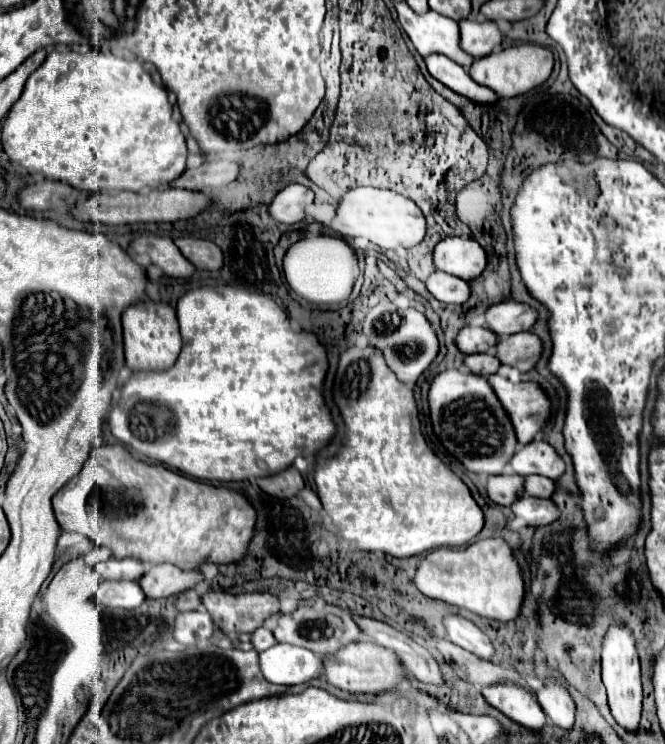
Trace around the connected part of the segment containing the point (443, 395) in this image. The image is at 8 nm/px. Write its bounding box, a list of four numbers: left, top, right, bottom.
[428,369,518,475]

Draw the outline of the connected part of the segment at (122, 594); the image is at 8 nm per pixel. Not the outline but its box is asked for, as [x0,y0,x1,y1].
[96,581,146,609]

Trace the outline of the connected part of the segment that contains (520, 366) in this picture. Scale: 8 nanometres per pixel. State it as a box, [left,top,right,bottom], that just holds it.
[496,331,542,373]

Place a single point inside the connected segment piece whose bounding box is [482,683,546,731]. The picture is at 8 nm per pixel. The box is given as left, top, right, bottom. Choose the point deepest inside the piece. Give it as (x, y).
(512, 699)

